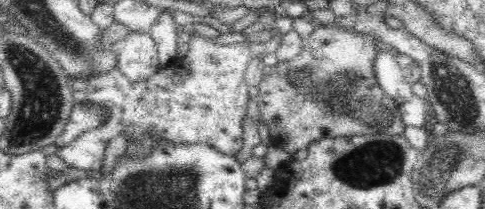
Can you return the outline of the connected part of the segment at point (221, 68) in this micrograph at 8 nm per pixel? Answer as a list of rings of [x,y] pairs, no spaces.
[[[192,36],[190,49],[184,57],[179,57],[172,64],[159,68],[155,74],[151,74],[145,80],[133,82],[116,66],[89,77],[85,90],[87,102],[107,107],[110,117],[100,127],[84,132],[71,144],[58,147],[56,154],[66,165],[79,168],[79,170],[100,170],[103,154],[109,141],[122,135],[130,147],[136,146],[141,149],[150,149],[153,142],[159,145],[163,143],[183,143],[183,145],[205,143],[215,147],[221,154],[235,155],[243,146],[241,124],[247,115],[249,98],[249,84],[245,82],[244,72],[251,60],[250,47],[253,44],[255,43],[244,41],[221,46],[221,44],[215,44],[211,38]]]

